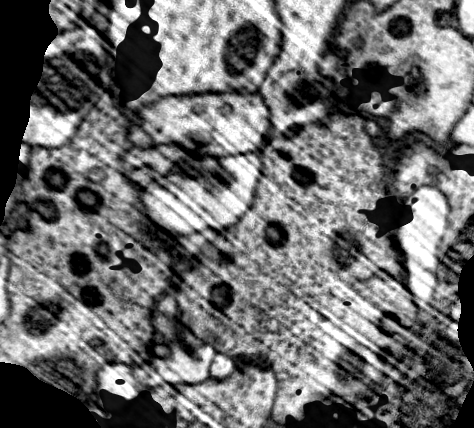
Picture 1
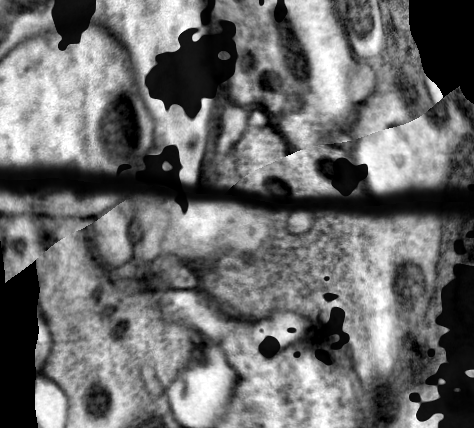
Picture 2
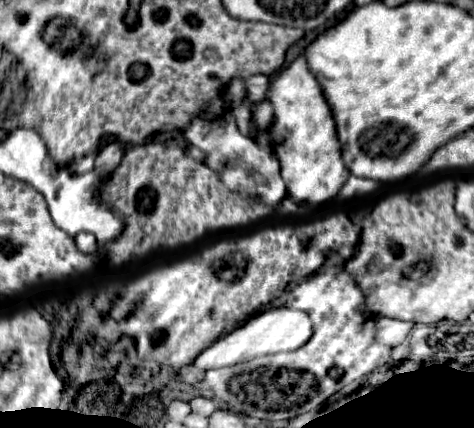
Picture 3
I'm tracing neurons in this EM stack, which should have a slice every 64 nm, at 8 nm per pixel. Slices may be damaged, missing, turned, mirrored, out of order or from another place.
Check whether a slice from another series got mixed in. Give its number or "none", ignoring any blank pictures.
none

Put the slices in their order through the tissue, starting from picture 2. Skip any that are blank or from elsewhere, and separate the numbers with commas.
2, 1, 3

